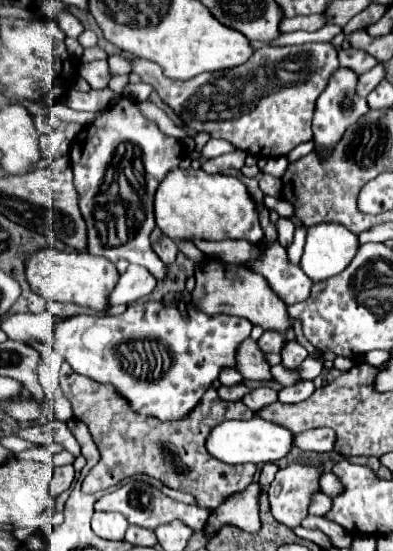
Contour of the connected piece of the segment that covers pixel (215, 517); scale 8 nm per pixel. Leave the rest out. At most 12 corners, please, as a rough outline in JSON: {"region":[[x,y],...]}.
{"region":[[259,482],[211,512],[205,532],[233,524],[257,532]]}

